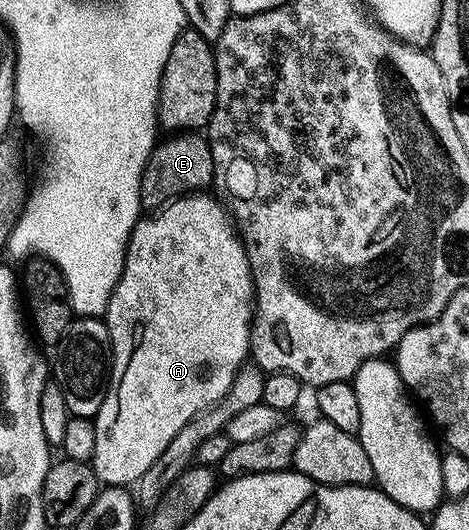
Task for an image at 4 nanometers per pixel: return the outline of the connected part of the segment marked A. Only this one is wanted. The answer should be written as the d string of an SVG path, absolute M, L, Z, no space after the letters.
M188 193L180 195L178 199L160 206L156 215L140 218L127 235L127 255L123 258L123 272L115 282L114 289L107 299L105 322L111 338L111 383L107 387L107 396L101 409L93 416L97 429L97 449L91 458L90 465L94 469L100 484L109 487L127 487L139 482L149 465L165 453L165 445L177 437L181 425L188 423L195 415L208 410L218 403L221 397L233 385L233 377L239 368L248 362L251 350L251 320L253 318L253 288L251 285L251 266L247 260L247 251L243 248L243 241L228 208L223 207L214 199L211 193Z

